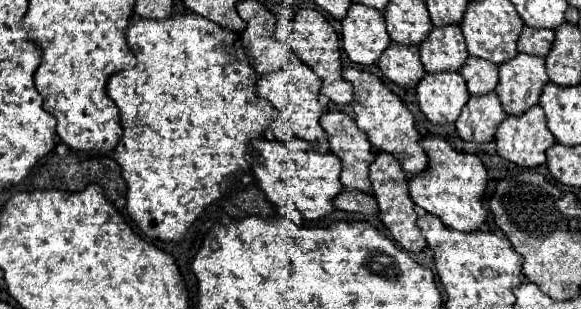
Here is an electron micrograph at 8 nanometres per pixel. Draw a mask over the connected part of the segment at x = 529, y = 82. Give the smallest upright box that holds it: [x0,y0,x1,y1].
[496,54,550,116]

